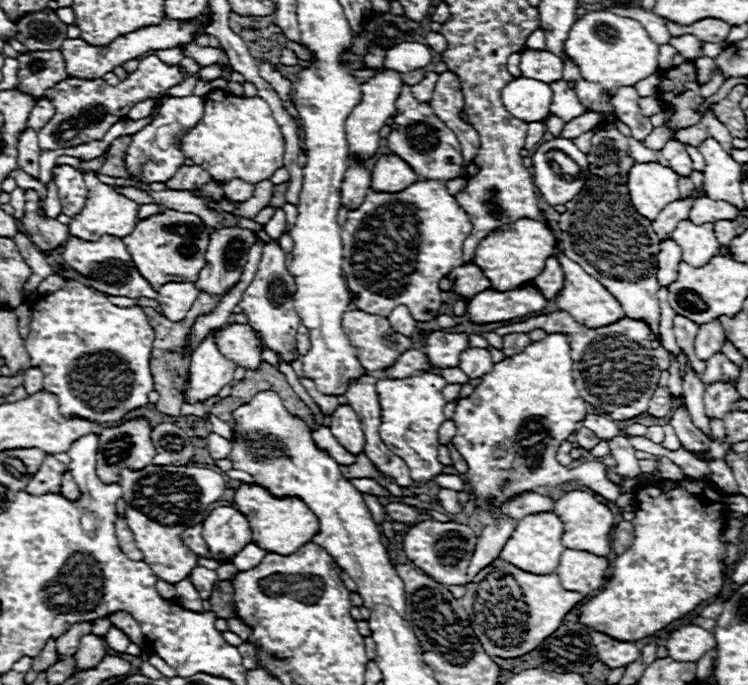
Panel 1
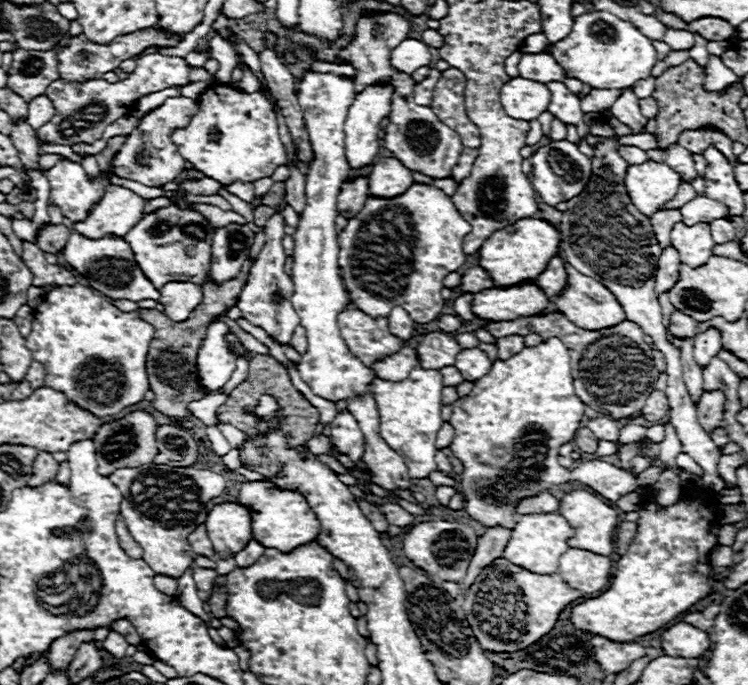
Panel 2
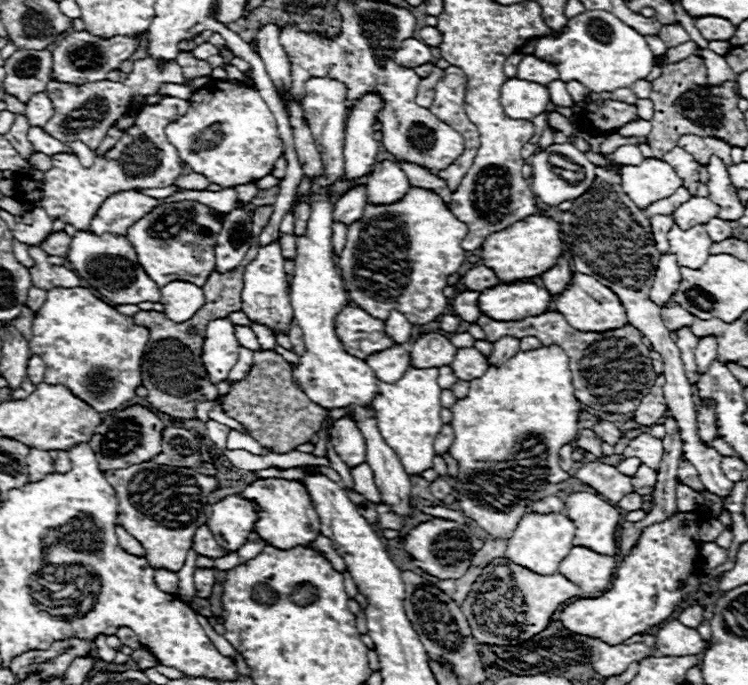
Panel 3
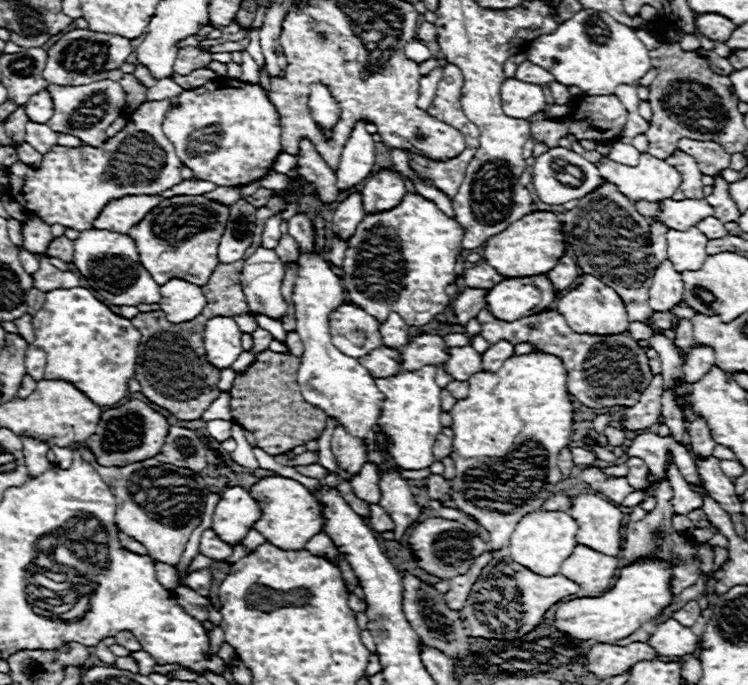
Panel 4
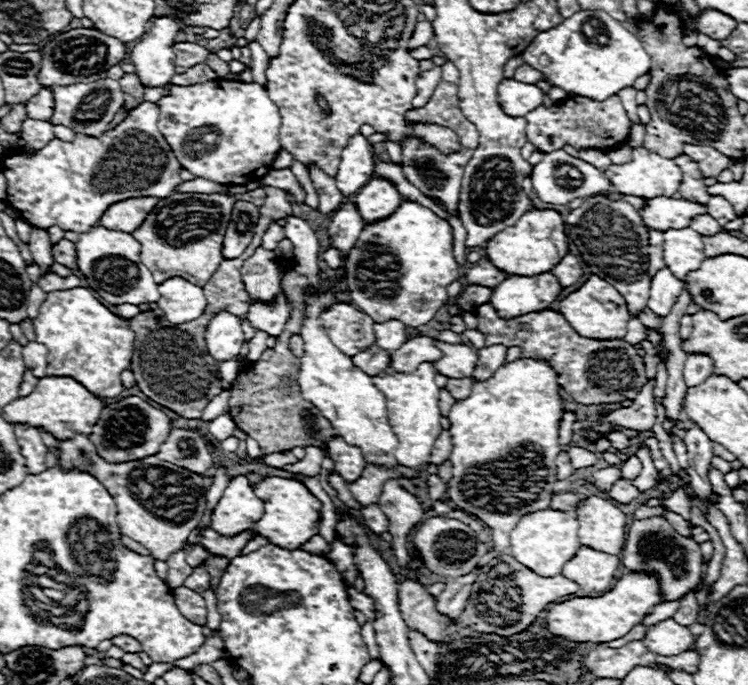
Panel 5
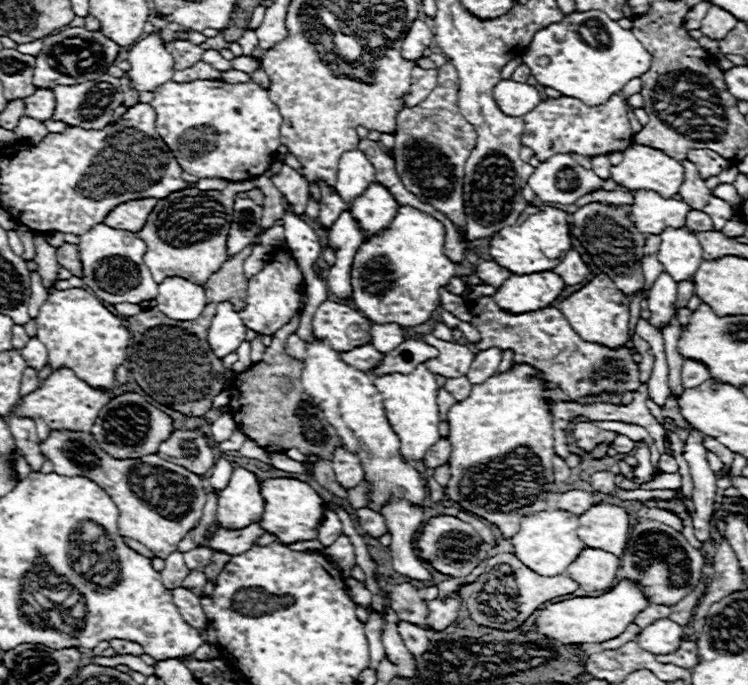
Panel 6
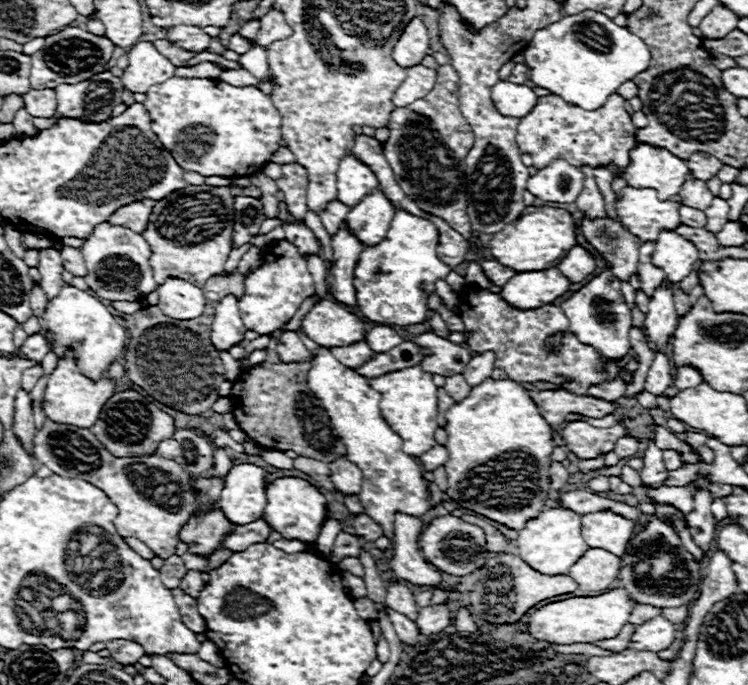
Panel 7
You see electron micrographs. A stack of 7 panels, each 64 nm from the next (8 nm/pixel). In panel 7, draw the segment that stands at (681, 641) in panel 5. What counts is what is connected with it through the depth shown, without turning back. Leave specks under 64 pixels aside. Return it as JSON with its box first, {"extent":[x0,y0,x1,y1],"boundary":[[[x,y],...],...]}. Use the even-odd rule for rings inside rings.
{"extent":[628,616,674,652],"boundary":[[[656,616],[642,626],[636,626],[632,640],[628,642],[628,648],[634,650],[650,650],[650,652],[660,652],[668,648],[674,642],[674,624],[668,622],[662,616]]]}

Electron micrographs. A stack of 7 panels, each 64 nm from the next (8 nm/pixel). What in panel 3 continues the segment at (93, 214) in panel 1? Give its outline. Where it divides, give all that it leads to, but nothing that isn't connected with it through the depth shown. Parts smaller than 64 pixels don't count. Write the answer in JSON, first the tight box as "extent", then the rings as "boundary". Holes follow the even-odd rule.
{"extent":[64,141,160,234],"boundary":[[[80,141],[65,142],[64,145],[69,146],[78,156],[80,163],[84,167],[90,167],[95,158],[95,151],[89,149]],[[122,192],[122,194],[112,194],[106,198],[98,214],[94,216],[88,232],[94,234],[126,234],[126,230],[136,224],[140,218],[144,218],[150,210],[154,210],[160,204],[158,198],[144,196],[140,192]]]}

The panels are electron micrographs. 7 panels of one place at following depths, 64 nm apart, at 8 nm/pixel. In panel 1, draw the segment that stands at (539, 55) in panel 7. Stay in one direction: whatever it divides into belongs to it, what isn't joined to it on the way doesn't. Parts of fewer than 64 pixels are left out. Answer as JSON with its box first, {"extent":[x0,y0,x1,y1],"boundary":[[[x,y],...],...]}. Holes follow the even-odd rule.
{"extent":[564,10,658,90],"boundary":[[[606,10],[588,12],[578,18],[564,42],[564,52],[580,68],[584,80],[596,82],[606,90],[634,86],[652,76],[658,66],[658,44],[646,34],[646,30],[632,18],[622,18]]]}

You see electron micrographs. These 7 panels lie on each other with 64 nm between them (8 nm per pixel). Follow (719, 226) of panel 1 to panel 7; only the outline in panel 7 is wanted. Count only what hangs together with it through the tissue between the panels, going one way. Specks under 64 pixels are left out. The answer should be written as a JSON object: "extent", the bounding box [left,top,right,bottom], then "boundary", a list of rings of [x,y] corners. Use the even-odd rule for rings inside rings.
{"extent":[680,206,706,226],"boundary":[[[680,206],[680,222],[682,224],[688,224],[688,226],[704,226],[706,218],[704,218],[704,212],[696,210],[696,208],[690,208],[690,206]]]}

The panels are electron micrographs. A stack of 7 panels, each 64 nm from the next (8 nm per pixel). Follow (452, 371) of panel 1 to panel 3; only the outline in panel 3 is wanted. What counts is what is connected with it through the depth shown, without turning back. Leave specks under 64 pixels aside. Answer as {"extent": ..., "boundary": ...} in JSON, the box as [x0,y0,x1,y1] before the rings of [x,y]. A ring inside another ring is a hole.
{"extent":[438,366,458,388],"boundary":[[[442,366],[442,368],[440,368],[438,384],[440,384],[442,388],[450,388],[450,386],[452,386],[456,380],[458,380],[458,378],[454,376],[454,372],[452,372],[452,368],[450,368],[450,366]]]}

